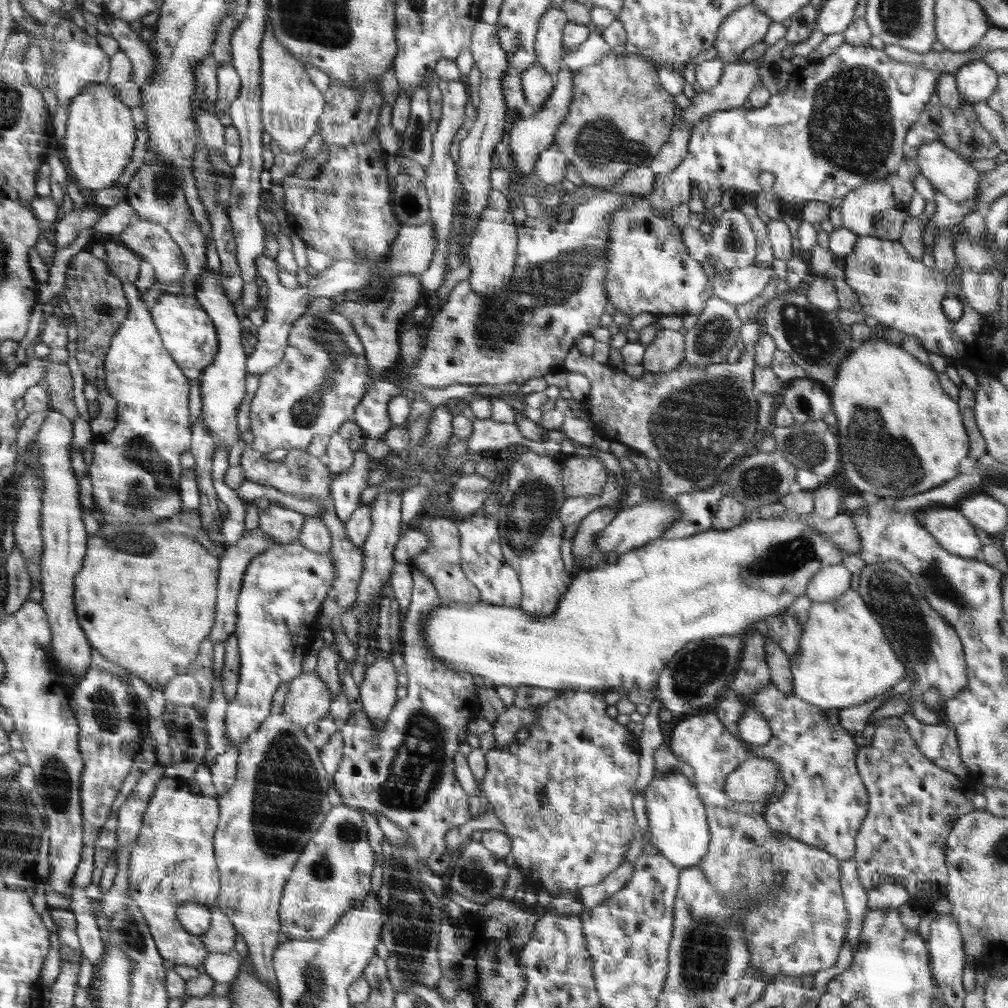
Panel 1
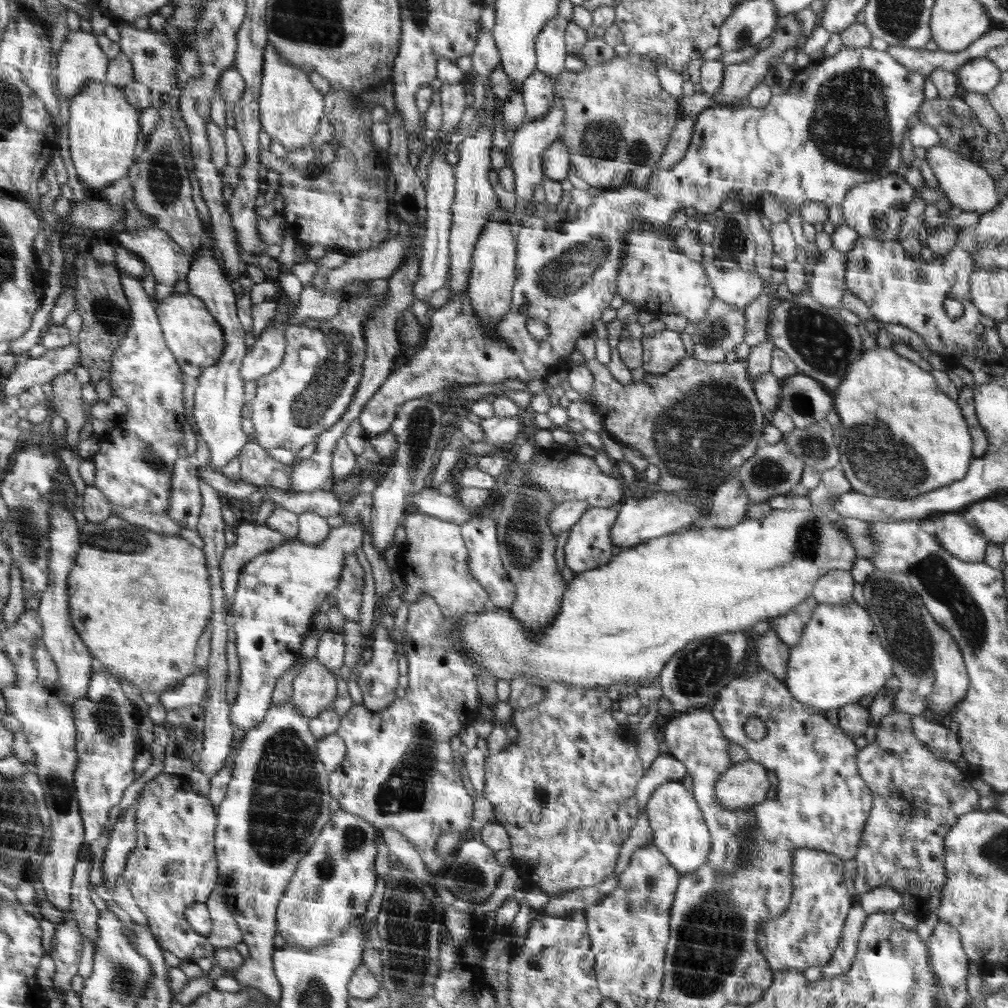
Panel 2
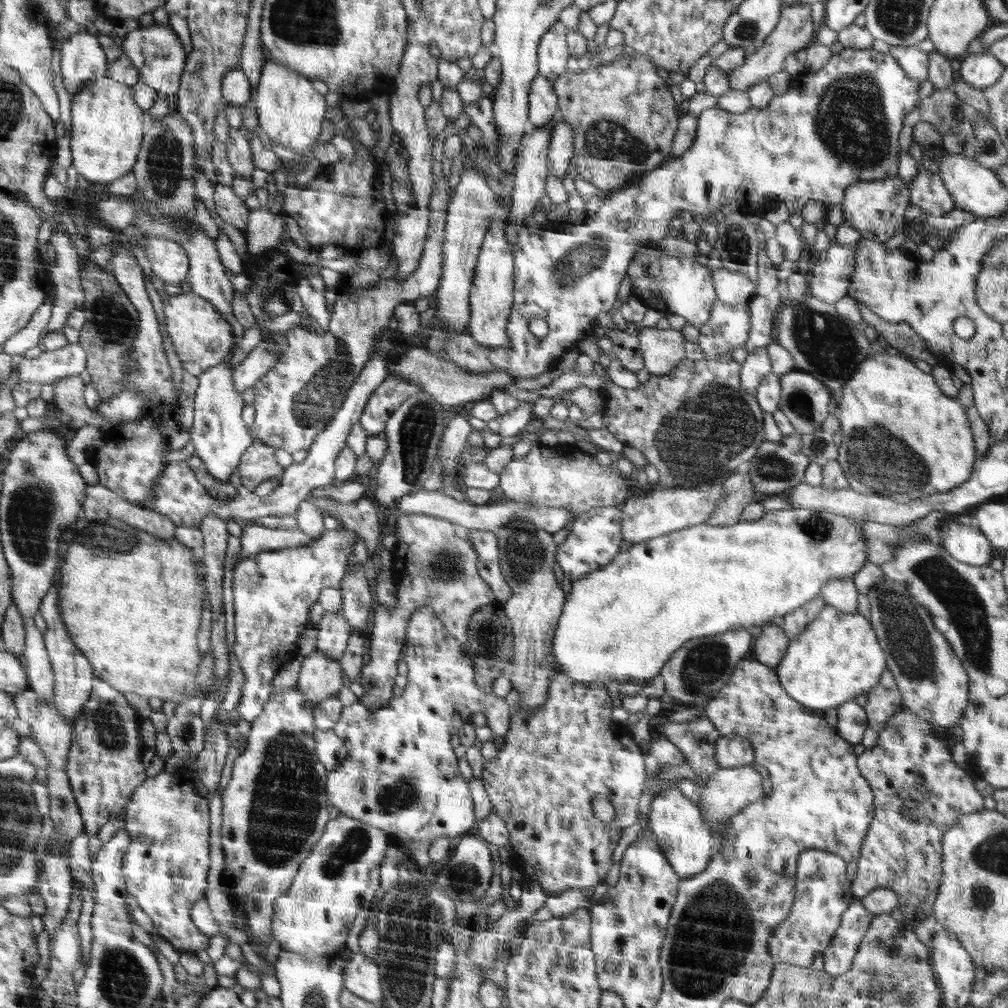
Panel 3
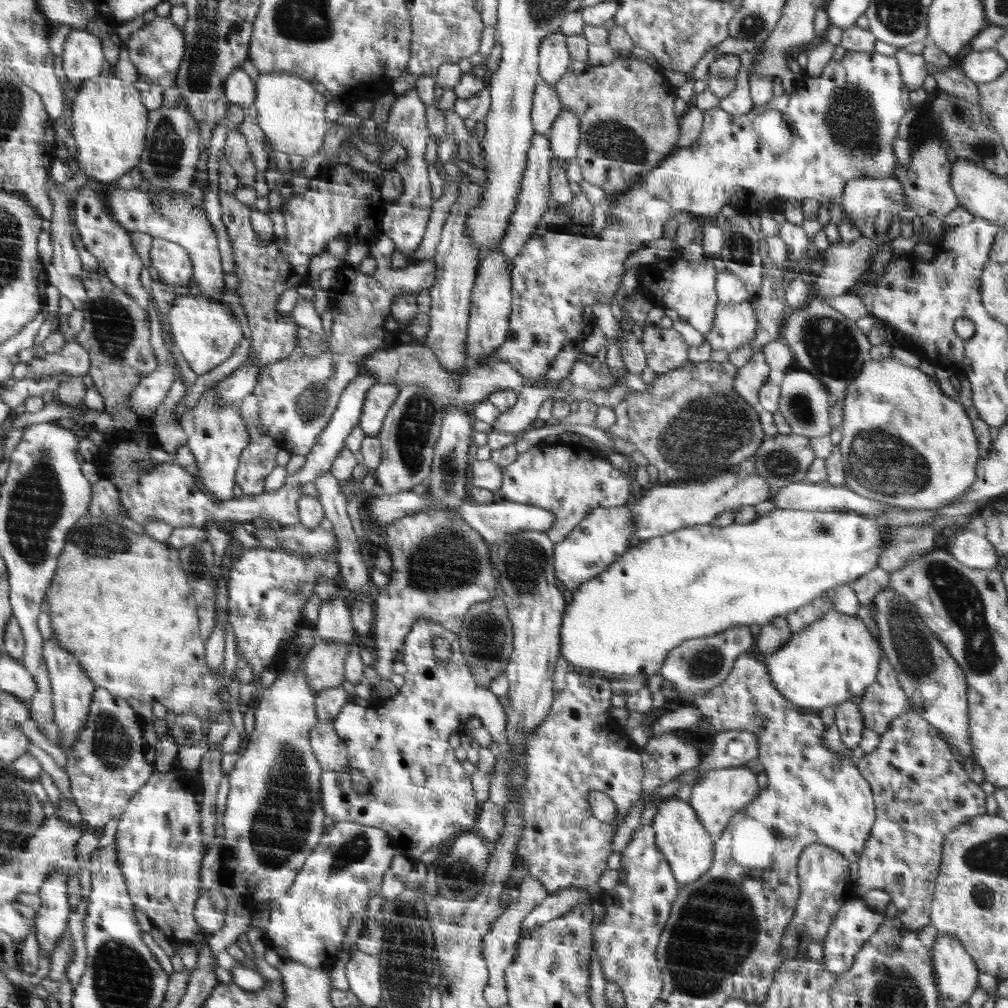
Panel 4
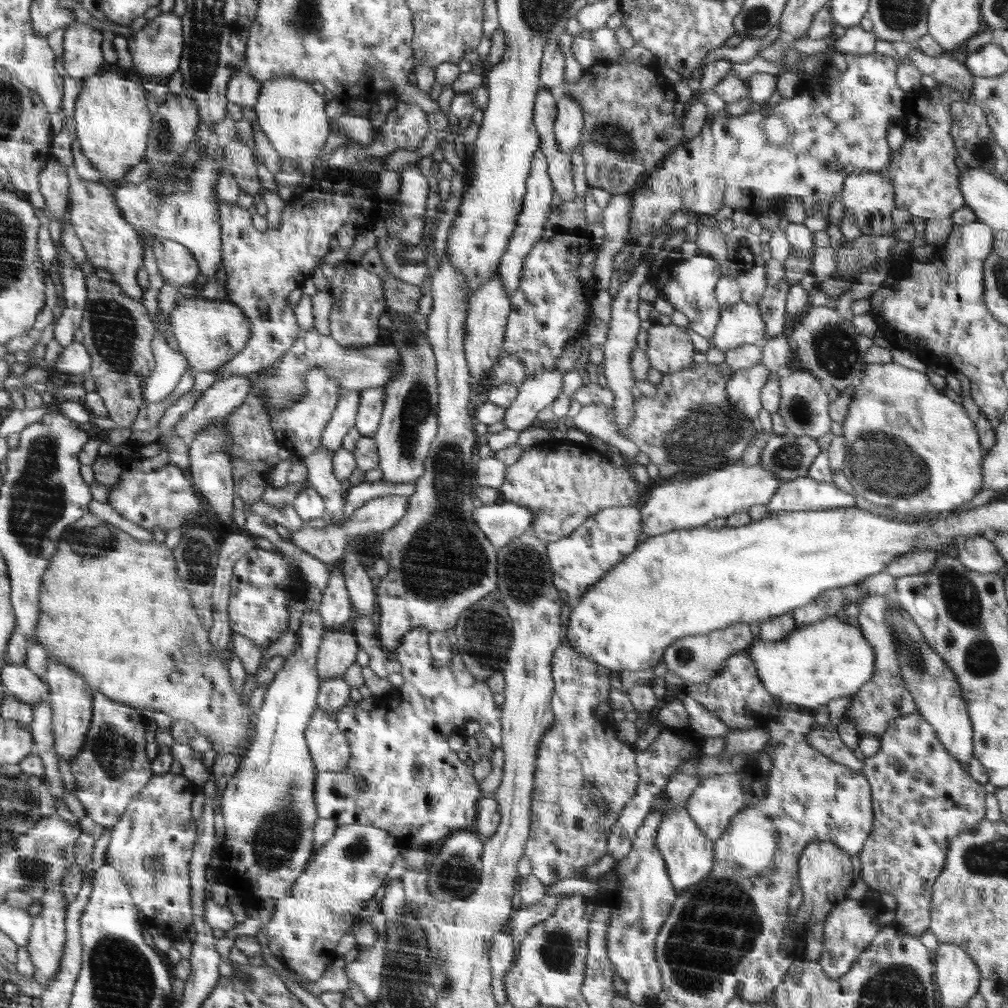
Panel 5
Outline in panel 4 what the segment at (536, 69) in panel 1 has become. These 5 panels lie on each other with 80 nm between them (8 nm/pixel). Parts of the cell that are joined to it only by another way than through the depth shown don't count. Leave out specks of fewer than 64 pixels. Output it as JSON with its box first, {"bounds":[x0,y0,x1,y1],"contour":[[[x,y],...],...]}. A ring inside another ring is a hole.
{"bounds":[532,80,564,134],"contour":[[[540,80],[533,98],[532,121],[538,134],[549,134],[564,107],[553,83]]]}

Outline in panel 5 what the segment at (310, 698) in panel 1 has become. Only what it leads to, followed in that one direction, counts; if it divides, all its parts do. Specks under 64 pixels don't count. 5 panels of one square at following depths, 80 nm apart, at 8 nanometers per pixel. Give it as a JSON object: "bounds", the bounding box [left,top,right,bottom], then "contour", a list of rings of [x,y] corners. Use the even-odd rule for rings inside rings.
{"bounds":[317,619,357,682],"contour":[[[352,619],[345,627],[324,633],[317,654],[317,670],[321,682],[330,677],[342,677],[356,660],[357,640],[352,636]]]}

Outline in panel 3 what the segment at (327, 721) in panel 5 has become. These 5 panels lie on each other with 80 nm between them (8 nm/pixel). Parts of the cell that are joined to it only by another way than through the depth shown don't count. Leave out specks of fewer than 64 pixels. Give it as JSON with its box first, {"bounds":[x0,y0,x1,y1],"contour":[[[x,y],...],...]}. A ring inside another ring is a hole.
{"bounds":[313,729,348,770],"contour":[[[316,729],[313,738],[316,740],[316,755],[326,770],[336,770],[347,760],[348,748],[333,729]]]}

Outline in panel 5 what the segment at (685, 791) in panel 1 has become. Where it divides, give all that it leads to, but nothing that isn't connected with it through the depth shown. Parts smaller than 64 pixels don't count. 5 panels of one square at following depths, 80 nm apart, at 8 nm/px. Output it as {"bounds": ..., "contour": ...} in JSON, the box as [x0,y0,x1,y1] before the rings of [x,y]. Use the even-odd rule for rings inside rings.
{"bounds":[657,808,716,894],"contour":[[[686,808],[670,809],[658,827],[657,848],[666,862],[666,870],[674,890],[681,894],[690,886],[696,885],[705,878],[716,862],[716,842],[710,839],[698,824],[690,818]]]}

